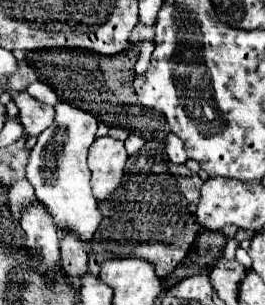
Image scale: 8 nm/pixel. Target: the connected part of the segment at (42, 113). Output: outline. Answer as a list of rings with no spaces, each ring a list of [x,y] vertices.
[[[28,93],[16,95],[16,105],[20,109],[20,123],[26,131],[26,137],[38,137],[46,127],[54,121],[54,107],[52,105],[40,105],[40,101],[32,101]]]

